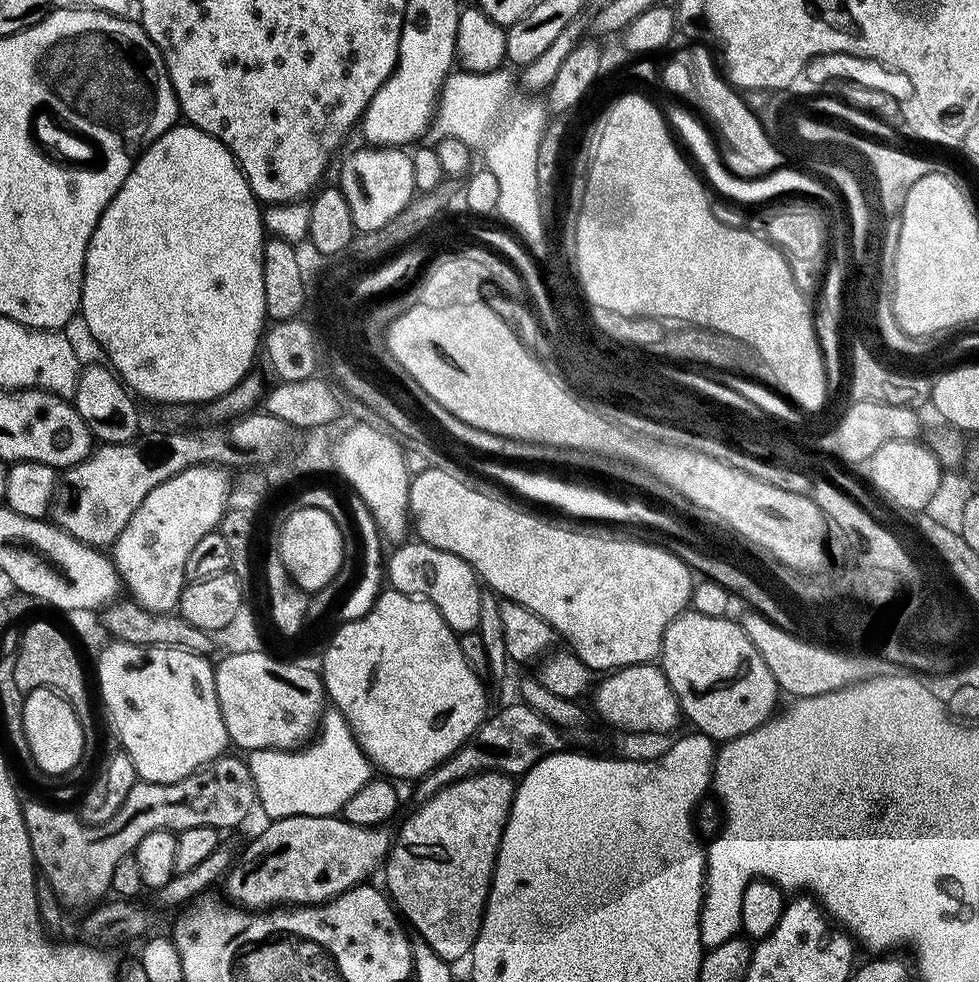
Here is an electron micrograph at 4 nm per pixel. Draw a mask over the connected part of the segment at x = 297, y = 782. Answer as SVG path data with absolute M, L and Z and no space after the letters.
M335 710L327 711L321 717L317 736L304 747L297 750L260 748L247 755L248 769L254 778L256 799L259 807L272 820L281 820L287 816L334 816L343 809L353 794L358 794L368 780L373 779L374 769L368 757L353 738L344 716Z

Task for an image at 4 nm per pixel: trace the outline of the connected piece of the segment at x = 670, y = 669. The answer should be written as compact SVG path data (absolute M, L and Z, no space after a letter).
M681 612L664 632L658 660L687 722L714 742L744 736L767 724L773 715L776 679L735 619Z

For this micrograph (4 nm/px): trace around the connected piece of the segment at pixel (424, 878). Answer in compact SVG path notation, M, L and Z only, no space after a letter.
M480 772L477 776L467 776L465 780L454 782L446 786L438 794L434 794L419 805L420 809L405 822L400 828L400 833L395 833L392 847L386 861L388 868L388 888L386 892L394 901L395 907L402 913L403 919L409 925L412 924L413 931L423 936L424 941L444 961L456 964L471 953L473 942L480 933L481 922L484 920L484 910L488 903L488 894L492 884L493 870L496 868L496 851L500 848L501 836L504 833L505 823L508 821L508 812L512 809L512 794L514 791L514 780L511 776L505 776L502 772Z

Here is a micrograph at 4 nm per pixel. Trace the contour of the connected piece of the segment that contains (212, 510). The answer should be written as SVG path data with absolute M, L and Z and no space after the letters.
M199 464L193 468L182 469L152 490L138 506L125 529L117 536L110 548L110 557L116 566L123 587L148 612L175 613L180 603L180 595L186 583L185 568L194 546L198 545L204 535L217 531L218 523L229 507L229 493L233 481L228 480L229 469L212 464Z

